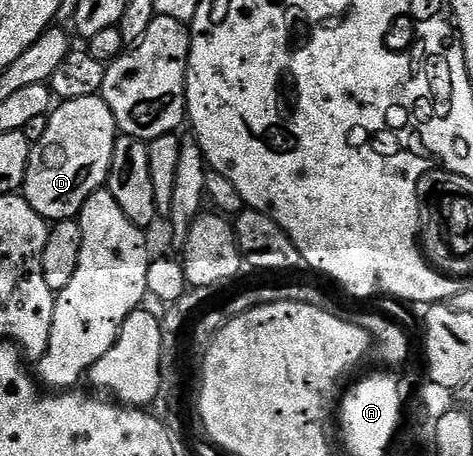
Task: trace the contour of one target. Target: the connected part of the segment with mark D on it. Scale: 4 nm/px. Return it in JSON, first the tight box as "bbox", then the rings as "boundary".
{"bbox":[23,94,119,222],"boundary":[[[100,94],[95,96],[88,96],[87,98],[75,98],[74,100],[66,100],[58,103],[56,107],[48,113],[49,121],[47,122],[47,130],[43,130],[43,138],[32,141],[29,149],[29,161],[27,162],[27,174],[25,175],[25,186],[23,189],[23,195],[25,200],[35,211],[44,218],[46,222],[56,222],[59,220],[72,220],[80,217],[81,208],[87,202],[87,198],[91,198],[93,192],[98,191],[108,181],[109,167],[111,166],[111,154],[113,153],[113,147],[117,141],[119,135],[119,129],[115,118],[111,114],[111,110],[107,106],[107,102]]]}

